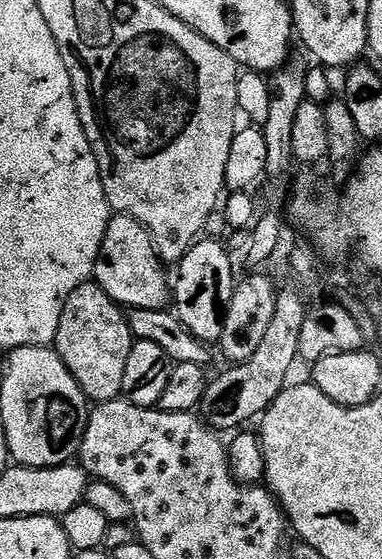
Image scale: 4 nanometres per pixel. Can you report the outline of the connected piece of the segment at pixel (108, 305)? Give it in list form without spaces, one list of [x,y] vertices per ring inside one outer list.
[[[90,282],[79,286],[79,290],[67,298],[63,318],[59,318],[55,347],[75,382],[79,382],[85,397],[94,405],[105,404],[121,396],[123,373],[127,371],[127,358],[134,343],[135,337],[122,305],[112,300],[98,284]]]

